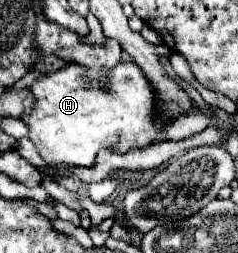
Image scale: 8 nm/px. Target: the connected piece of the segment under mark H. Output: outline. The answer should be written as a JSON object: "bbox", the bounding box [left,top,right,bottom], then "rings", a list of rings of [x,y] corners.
{"bbox":[19,62,215,168],"rings":[[[119,62],[115,68],[107,70],[107,90],[99,84],[89,84],[83,74],[83,66],[69,64],[57,72],[39,76],[31,86],[27,86],[35,106],[19,118],[29,126],[29,140],[49,166],[67,164],[91,168],[101,148],[113,148],[125,154],[127,150],[143,148],[159,140],[181,140],[193,136],[215,120],[213,108],[195,106],[187,116],[179,114],[169,124],[157,126],[155,92],[135,62]]]}

